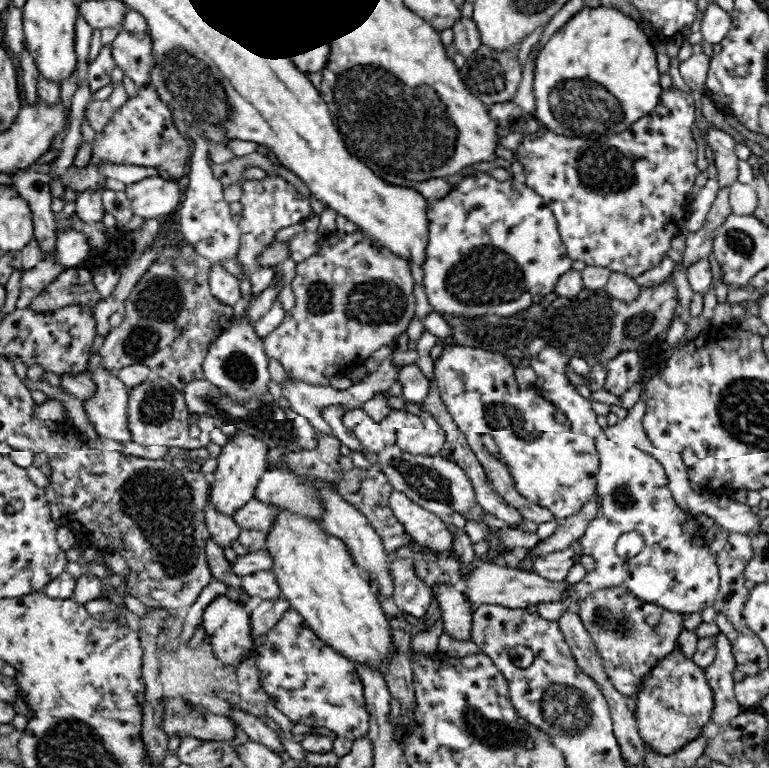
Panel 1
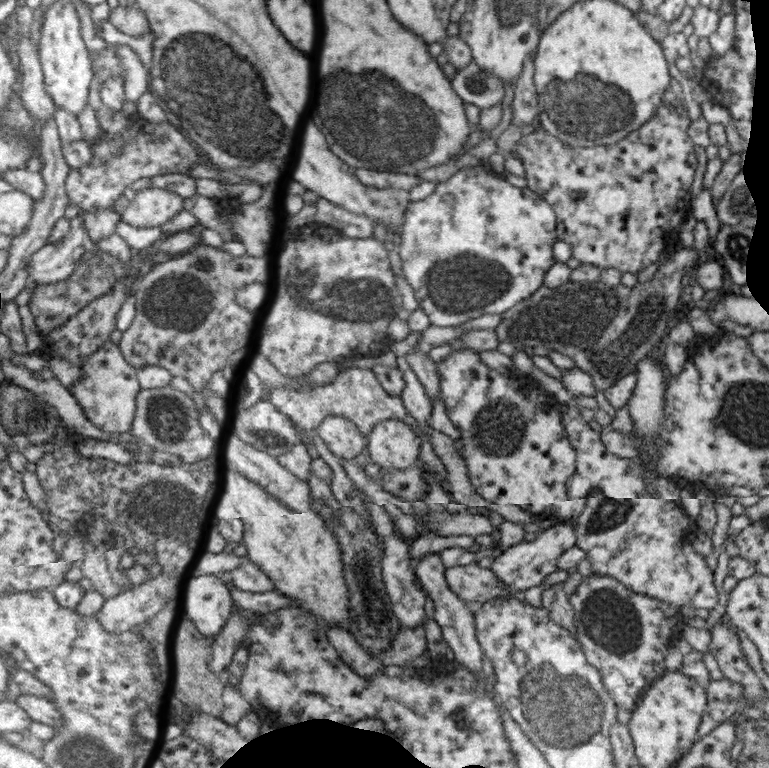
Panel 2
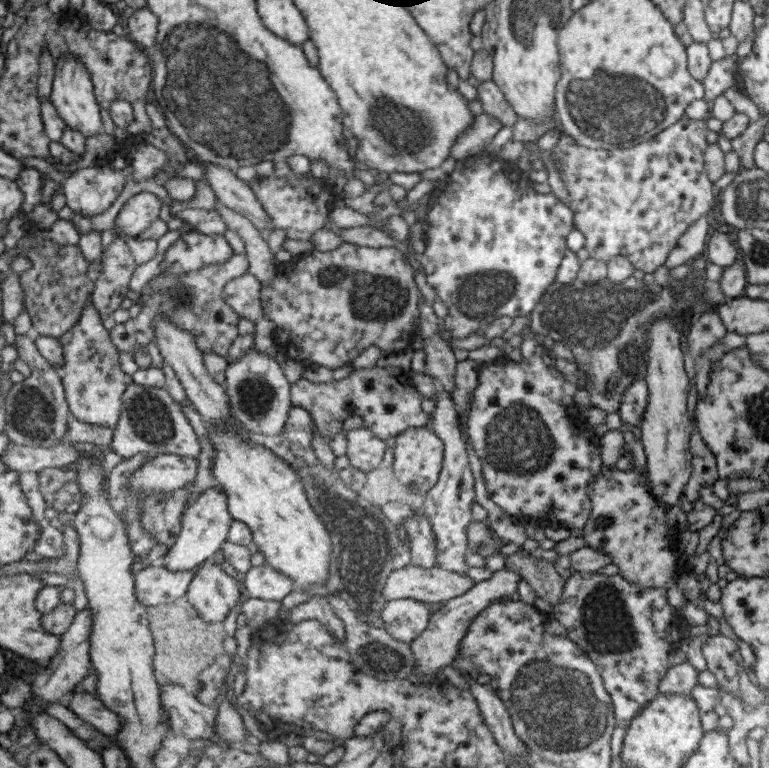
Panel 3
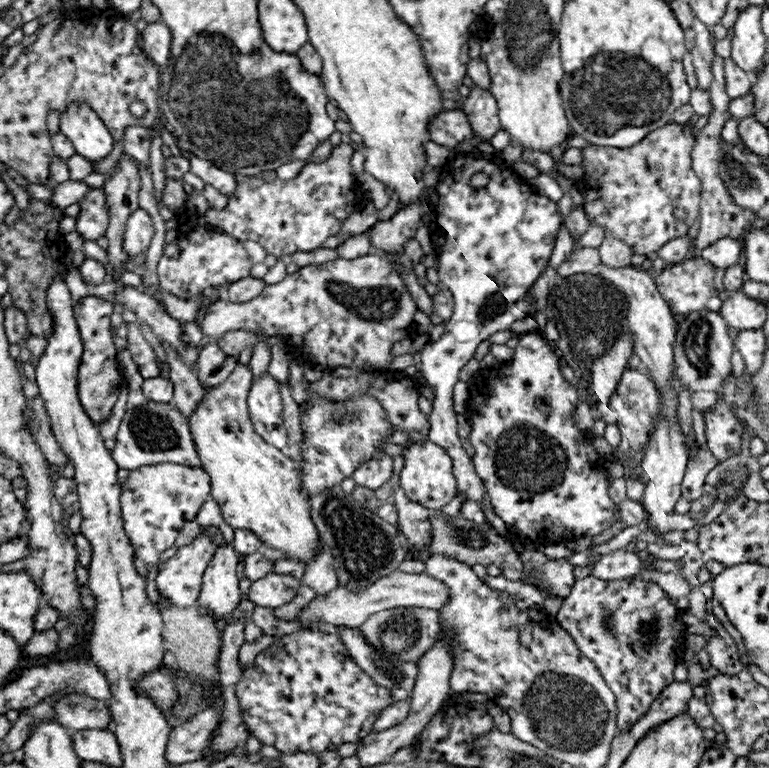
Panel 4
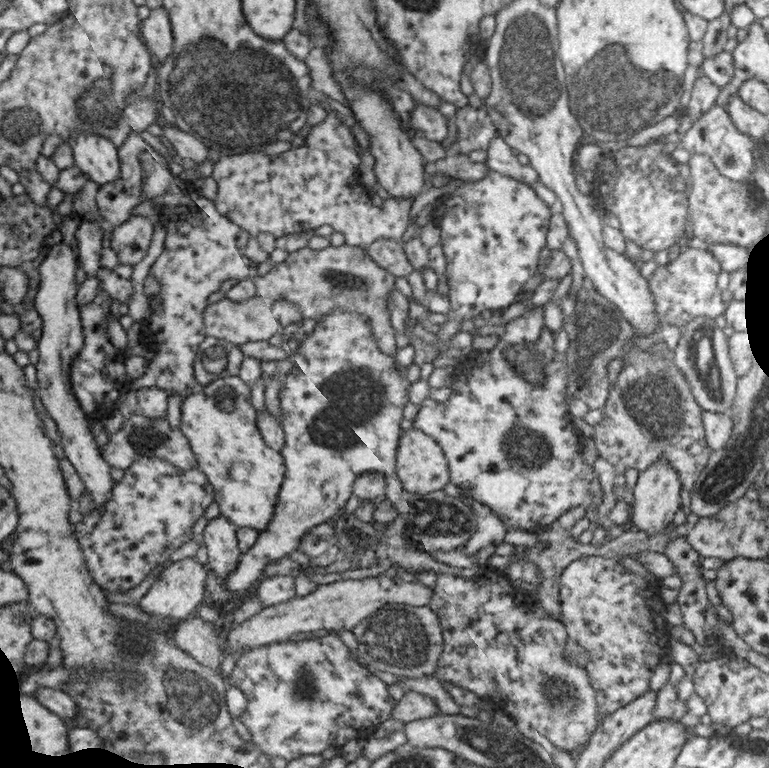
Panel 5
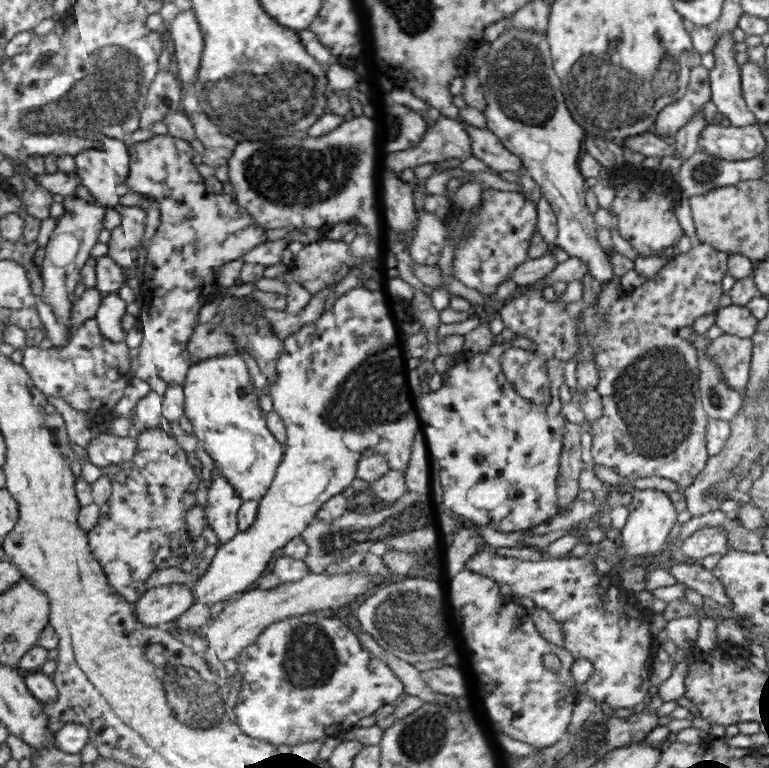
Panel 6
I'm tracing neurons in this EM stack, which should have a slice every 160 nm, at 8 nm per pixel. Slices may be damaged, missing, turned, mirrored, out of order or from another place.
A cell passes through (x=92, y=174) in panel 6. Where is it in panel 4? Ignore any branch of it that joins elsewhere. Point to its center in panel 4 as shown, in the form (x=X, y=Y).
(x=91, y=137)

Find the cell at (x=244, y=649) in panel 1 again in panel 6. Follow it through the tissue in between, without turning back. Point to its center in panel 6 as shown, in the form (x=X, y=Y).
(x=221, y=503)

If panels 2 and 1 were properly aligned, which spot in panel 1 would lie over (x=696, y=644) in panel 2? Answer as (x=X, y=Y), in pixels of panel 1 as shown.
(x=703, y=646)

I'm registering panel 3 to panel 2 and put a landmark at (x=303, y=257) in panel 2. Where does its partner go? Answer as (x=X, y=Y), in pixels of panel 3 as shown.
(x=333, y=260)

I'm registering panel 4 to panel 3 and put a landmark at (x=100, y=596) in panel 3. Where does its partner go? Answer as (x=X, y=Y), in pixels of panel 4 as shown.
(x=105, y=604)

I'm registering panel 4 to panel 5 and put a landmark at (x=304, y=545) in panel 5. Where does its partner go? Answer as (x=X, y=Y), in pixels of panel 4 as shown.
(x=304, y=544)

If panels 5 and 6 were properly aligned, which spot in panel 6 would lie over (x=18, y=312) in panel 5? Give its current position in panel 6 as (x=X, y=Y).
(x=19, y=310)

